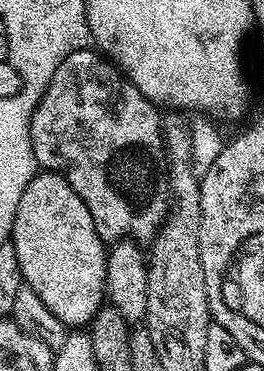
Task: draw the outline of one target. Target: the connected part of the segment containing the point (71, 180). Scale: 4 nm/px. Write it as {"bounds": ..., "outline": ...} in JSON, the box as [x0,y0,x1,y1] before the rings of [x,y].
{"bounds":[30,49,168,245],"outline":[[[85,49],[70,53],[54,69],[50,85],[30,121],[30,141],[37,168],[68,180],[68,184],[88,206],[99,242],[111,245],[121,239],[151,241],[156,238],[168,215],[168,157],[164,153],[162,115],[124,72],[99,50]]]}

